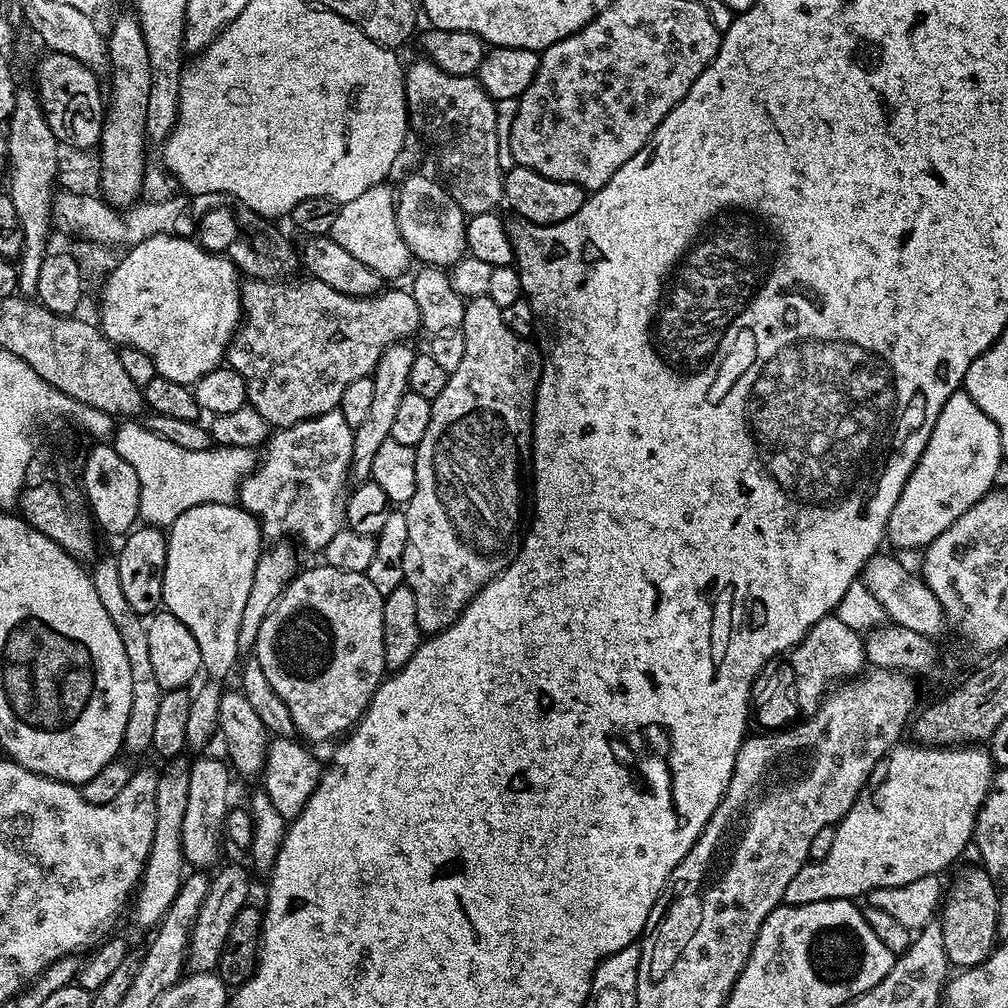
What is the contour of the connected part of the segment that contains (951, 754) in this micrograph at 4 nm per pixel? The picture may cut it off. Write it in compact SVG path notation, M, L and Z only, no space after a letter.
M901 742L892 748L876 763L874 770L868 776L868 783L860 792L860 796L850 806L850 810L840 823L835 825L836 833L834 842L831 843L829 854L821 860L813 859L804 864L794 878L790 878L791 888L850 888L850 900L867 897L868 893L876 888L893 888L894 886L906 886L910 882L918 882L918 878L927 876L940 876L944 871L959 858L964 852L964 847L971 845L976 831L976 819L980 813L980 808L984 804L986 794L992 788L992 778L994 775L994 765L991 755L980 746L947 746L945 748L930 748L927 744L916 742Z

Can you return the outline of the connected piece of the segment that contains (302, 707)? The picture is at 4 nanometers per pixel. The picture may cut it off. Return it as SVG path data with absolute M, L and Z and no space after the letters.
M319 567L297 571L270 614L266 614L266 622L262 622L262 630L258 630L254 645L258 666L262 666L270 686L274 686L274 694L286 702L297 733L305 741L328 740L331 736L347 733L364 715L376 687L386 676L382 646L385 597L378 594L378 589L365 573Z

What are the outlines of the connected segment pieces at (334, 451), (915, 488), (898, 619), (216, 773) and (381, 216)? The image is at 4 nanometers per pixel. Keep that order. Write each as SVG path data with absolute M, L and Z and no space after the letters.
M333 410L298 422L289 428L273 431L269 435L263 445L262 455L252 470L252 475L241 482L238 493L239 506L256 516L263 535L269 541L280 542L285 538L291 538L301 549L302 547L309 548L310 551L320 554L330 542L330 538L334 538L334 534L340 532L344 524L342 501L345 499L346 489L350 484L352 451L354 450L353 431L354 429L346 424L343 414L339 410Z
M963 390L950 394L946 406L942 406L942 414L938 414L938 422L934 422L934 430L926 442L924 452L912 468L902 486L902 494L894 504L890 514L890 522L886 533L887 543L893 544L896 550L923 550L928 547L942 530L954 526L970 506L974 506L987 492L993 491L996 475L1000 472L1000 459L1005 459L1002 450L1000 431L995 422L970 398L970 394Z
M884 555L872 556L864 567L862 579L870 594L878 598L885 617L891 623L902 626L906 630L914 630L923 636L936 638L936 635L943 630L944 624L946 625L946 617L940 608L938 598L934 598L934 594L919 575L908 572L895 555Z
M201 755L201 760L191 761L190 790L181 830L184 859L196 870L208 870L220 856L220 843L224 844L226 840L225 820L230 811L226 802L226 790L234 779L229 765L223 759L215 760L214 757L206 755Z
M387 183L370 187L365 193L358 194L357 198L352 198L350 202L341 205L339 216L335 218L334 225L332 225L329 232L329 236L333 241L378 273L384 280L400 277L409 268L410 262L412 263L411 252L406 246L396 222L395 191L388 187Z

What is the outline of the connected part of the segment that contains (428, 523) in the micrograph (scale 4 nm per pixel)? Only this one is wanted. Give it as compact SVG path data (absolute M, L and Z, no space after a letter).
M489 296L471 297L464 305L464 337L466 351L458 370L448 374L446 387L442 394L432 401L430 426L426 426L426 434L422 434L422 442L417 444L416 450L416 489L414 498L406 506L406 554L402 554L402 570L404 583L410 590L414 590L414 599L418 609L418 626L421 633L435 634L448 628L464 612L464 607L482 591L501 572L507 570L509 564L516 559L516 554L524 542L524 534L530 523L530 501L532 494L532 415L536 405L536 391L540 385L540 375L544 372L545 357L531 343L527 336L514 334L510 326L504 321L504 309L499 308Z

